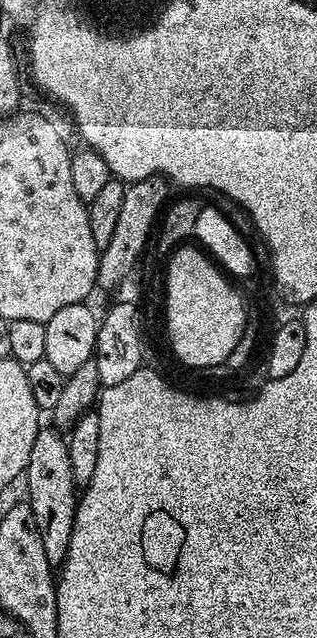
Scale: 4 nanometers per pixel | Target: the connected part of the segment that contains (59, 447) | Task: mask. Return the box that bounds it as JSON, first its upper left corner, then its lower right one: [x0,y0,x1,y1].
[25,427,79,568]

